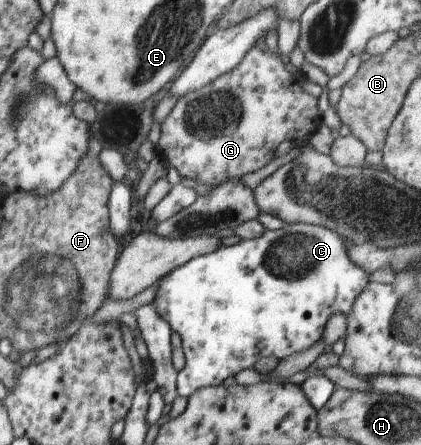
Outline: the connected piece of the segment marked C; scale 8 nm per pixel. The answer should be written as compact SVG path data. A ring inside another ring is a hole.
M285 223L279 230L268 230L260 236L260 238L253 238L252 240L242 239L242 242L231 246L225 246L211 252L193 258L190 262L176 267L170 273L167 273L162 280L160 280L158 292L156 292L156 298L152 302L152 306L156 308L156 312L162 316L162 320L166 320L170 325L171 331L180 334L182 339L183 351L185 354L185 365L182 370L177 372L177 384L176 390L178 396L184 396L188 398L190 394L194 394L196 390L206 388L208 386L220 386L222 382L228 378L228 376L235 376L242 370L252 369L254 364L261 358L268 356L274 356L278 360L288 358L292 354L298 354L298 352L304 352L308 348L312 348L318 340L322 340L322 334L324 334L324 326L326 322L330 320L330 316L334 314L344 314L348 316L350 310L352 310L352 304L354 300L360 296L360 292L368 286L368 276L365 270L362 270L360 266L356 266L354 262L350 262L350 256L346 252L346 248L349 242L338 236L336 232L322 228L322 226L316 226L311 224Z

